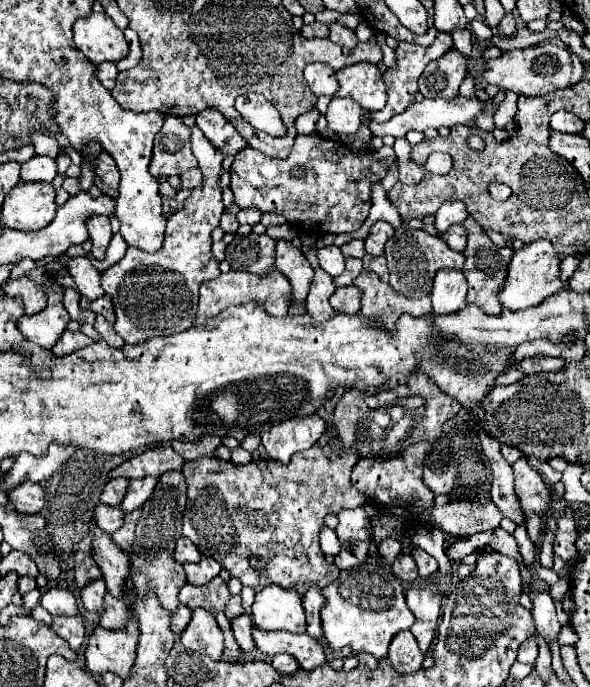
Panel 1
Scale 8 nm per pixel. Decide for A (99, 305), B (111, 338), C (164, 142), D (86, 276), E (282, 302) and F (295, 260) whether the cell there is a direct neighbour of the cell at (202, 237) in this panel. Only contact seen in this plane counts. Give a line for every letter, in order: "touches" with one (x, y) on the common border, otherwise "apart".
A: touches (112, 306)
B: touches (118, 334)
C: touches (191, 149)
D: touches (101, 284)
E: touches (198, 294)
F: apart

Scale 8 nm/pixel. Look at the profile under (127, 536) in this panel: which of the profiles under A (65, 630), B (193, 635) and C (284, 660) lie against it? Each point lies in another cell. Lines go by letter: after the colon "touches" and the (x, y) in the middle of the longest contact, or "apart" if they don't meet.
A: apart
B: apart
C: apart

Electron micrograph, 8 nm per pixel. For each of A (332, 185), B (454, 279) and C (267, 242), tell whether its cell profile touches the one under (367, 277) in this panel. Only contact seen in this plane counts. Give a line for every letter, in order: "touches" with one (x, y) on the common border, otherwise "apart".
A: apart
B: touches (431, 303)
C: apart

